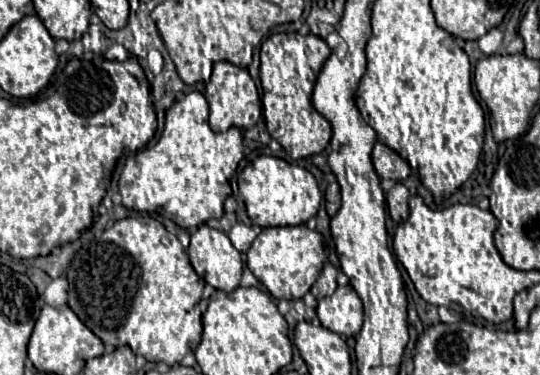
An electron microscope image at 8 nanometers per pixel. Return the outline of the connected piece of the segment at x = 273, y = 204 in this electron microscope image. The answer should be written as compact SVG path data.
M262 155L238 177L238 193L246 205L252 224L260 227L304 225L319 210L323 193L314 175L297 164Z

